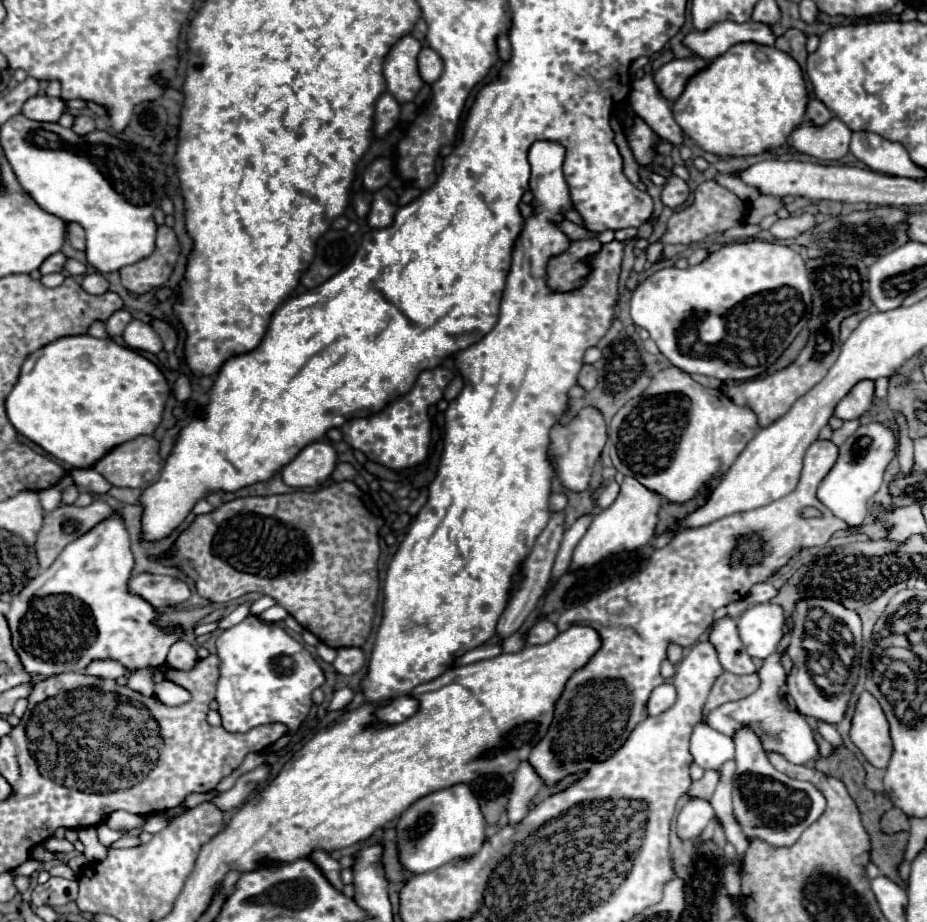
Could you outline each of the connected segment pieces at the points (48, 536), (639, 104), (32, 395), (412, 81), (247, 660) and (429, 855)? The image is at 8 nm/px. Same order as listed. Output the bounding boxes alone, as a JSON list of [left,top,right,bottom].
[[37,501,113,569],[629,73,683,145],[7,335,169,469],[383,35,425,103],[215,615,325,792],[395,785,485,873]]

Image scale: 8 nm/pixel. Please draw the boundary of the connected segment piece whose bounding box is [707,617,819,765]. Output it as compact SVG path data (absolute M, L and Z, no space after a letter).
M789 617L787 621L787 627L789 631L783 635L777 651L773 655L769 655L763 663L763 667L759 669L759 679L761 679L761 687L745 697L743 701L733 701L733 703L725 703L717 709L713 709L709 715L707 715L707 725L711 725L713 729L721 731L721 733L727 733L731 737L731 733L735 733L735 729L739 729L739 725L755 725L757 731L761 733L761 741L763 741L763 747L767 751L777 751L781 753L787 761L791 763L807 763L811 759L817 757L819 753L819 747L817 747L817 741L815 741L815 735L813 735L813 729L809 727L807 719L803 715L799 715L797 711L789 711L783 701L781 701L781 695L779 695L779 687L785 683L785 669L781 665L781 657L783 653L787 651L789 647L789 635L791 635L791 629L793 629L793 619Z

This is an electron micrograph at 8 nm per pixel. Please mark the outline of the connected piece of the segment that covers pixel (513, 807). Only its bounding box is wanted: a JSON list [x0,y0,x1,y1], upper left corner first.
[507,761,543,825]

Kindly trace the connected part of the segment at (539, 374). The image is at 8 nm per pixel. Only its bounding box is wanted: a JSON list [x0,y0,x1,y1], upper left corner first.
[361,141,623,725]

